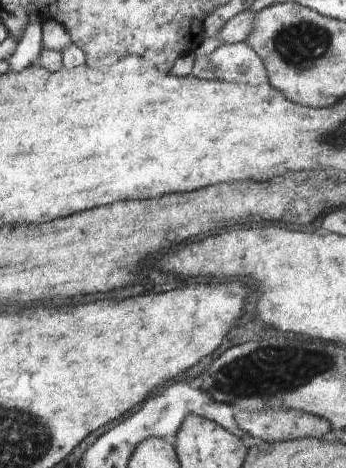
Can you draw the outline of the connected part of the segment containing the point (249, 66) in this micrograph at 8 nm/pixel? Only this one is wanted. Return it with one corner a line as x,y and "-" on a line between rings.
246,42
220,45
216,51
208,54
208,61
214,67
216,79
248,85
268,83
262,59
246,45

